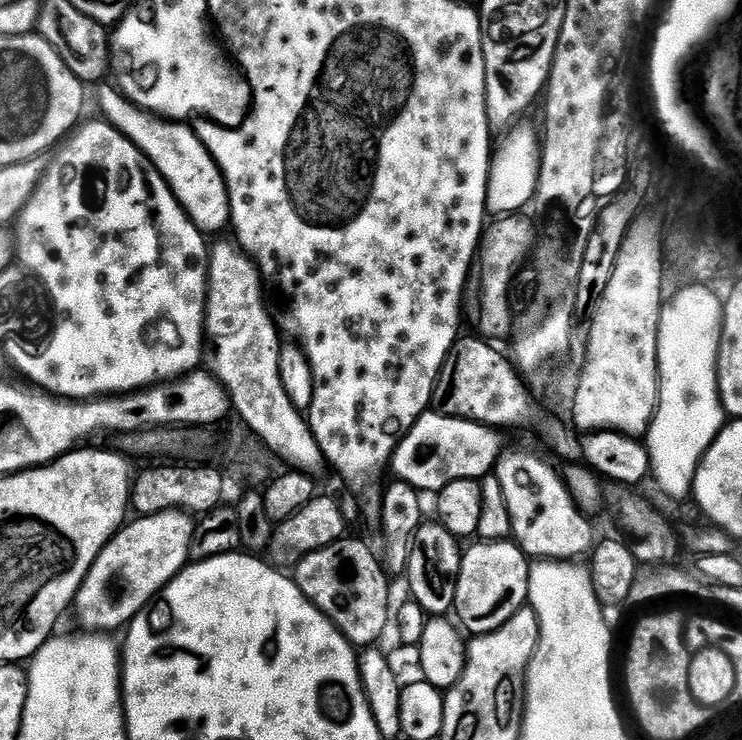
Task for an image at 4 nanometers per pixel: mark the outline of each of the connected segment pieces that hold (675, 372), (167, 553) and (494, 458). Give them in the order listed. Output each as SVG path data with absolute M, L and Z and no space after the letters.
M689 283L660 309L656 367L660 398L646 433L650 472L668 496L680 500L693 491L696 470L708 447L725 427L726 413L718 387L722 300L708 286Z
M182 511L175 512L163 512L162 514L154 514L153 516L140 516L136 518L136 521L133 519L131 522L125 523L124 527L120 529L119 532L116 533L115 536L109 540L108 545L104 547L103 550L98 554L98 558L96 561L92 563L92 569L88 571L86 574L86 578L82 582L82 586L76 592L76 598L74 601L74 613L76 612L76 616L80 619L81 629L87 630L92 634L112 634L112 631L115 628L123 629L125 626L132 623L132 619L140 612L147 604L152 603L153 600L156 599L157 596L160 595L162 589L168 585L168 583L175 578L175 576L184 571L186 565L190 560L190 553L192 550L192 534L194 531L194 520L189 513Z
M429 410L416 421L401 440L390 461L390 469L397 481L409 484L421 493L439 494L445 486L455 480L479 480L495 469L501 455L501 433L486 424L475 424L473 420L459 420Z

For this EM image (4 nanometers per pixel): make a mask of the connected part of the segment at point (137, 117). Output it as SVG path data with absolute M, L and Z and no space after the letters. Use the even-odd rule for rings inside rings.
M108 82L95 85L96 104L101 108L103 119L125 136L135 138L144 157L164 175L168 189L187 212L193 224L205 234L220 232L229 227L232 207L228 205L228 187L220 167L216 164L205 144L196 137L195 131L184 122L173 122L153 113L141 111L119 88ZM109 84L109 85L108 85ZM140 132L140 136L138 135Z

